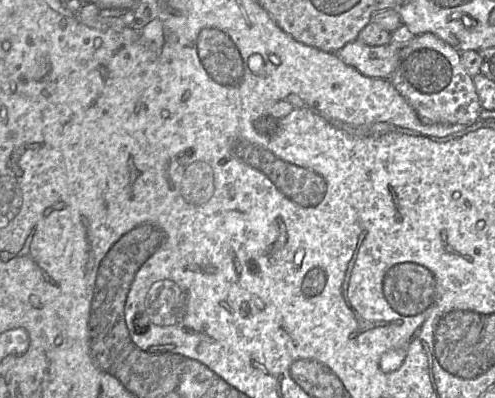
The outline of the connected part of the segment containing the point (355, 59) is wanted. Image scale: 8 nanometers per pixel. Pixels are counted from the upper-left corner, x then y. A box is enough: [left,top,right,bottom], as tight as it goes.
[335,39,399,79]

